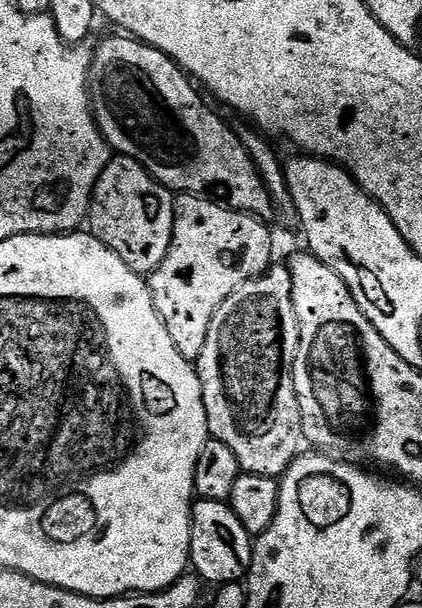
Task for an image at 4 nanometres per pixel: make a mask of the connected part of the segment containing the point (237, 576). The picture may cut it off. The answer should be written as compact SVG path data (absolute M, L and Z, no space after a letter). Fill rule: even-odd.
M199 499L192 504L189 565L204 582L212 581L215 587L242 582L251 569L252 548L253 534L241 527L241 519L228 502Z

